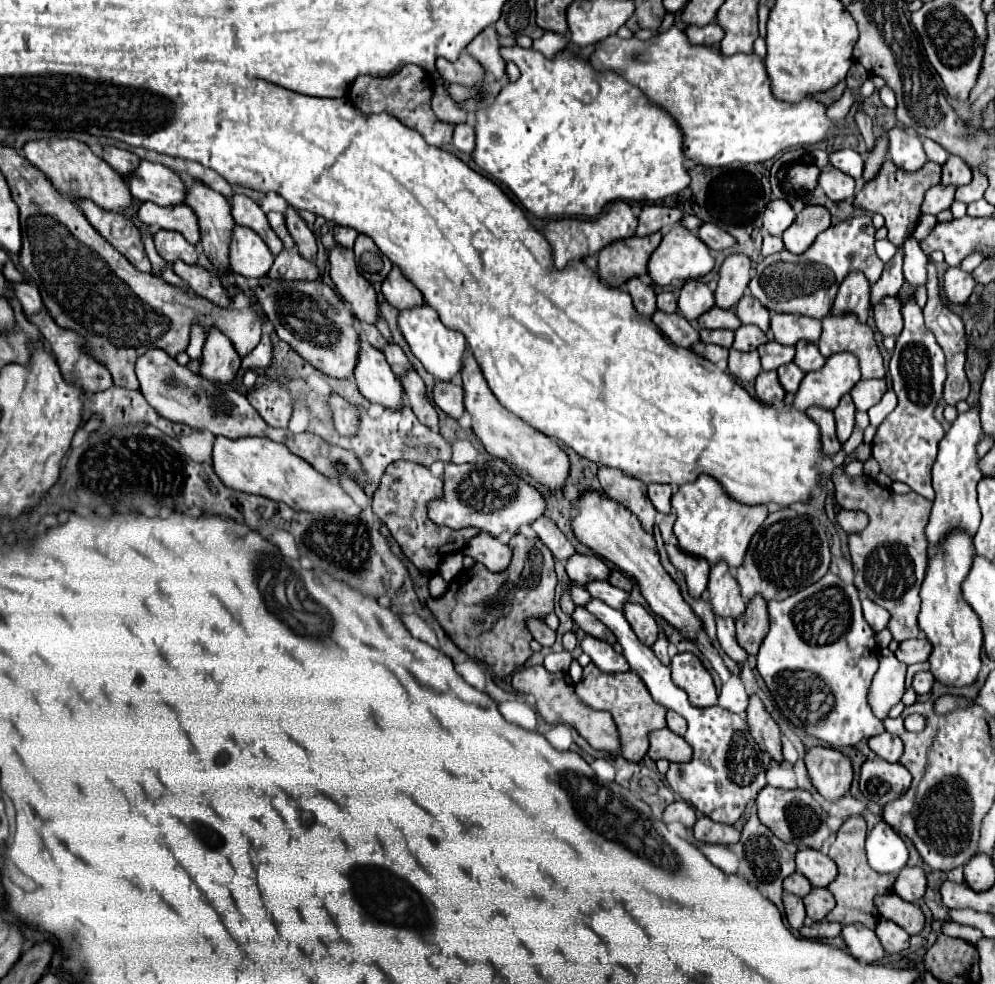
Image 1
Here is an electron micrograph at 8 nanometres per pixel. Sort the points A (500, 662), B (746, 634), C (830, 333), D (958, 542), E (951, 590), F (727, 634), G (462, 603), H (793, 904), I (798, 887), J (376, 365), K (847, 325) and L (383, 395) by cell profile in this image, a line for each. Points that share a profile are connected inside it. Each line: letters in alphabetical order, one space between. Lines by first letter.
A G
B
C K
D E
F
H
I
J L

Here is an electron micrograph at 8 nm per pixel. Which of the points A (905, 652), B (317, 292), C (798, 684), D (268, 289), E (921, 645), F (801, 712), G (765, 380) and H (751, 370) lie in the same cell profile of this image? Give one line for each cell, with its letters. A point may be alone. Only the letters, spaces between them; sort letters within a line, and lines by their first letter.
A E
B D
C F
G
H

